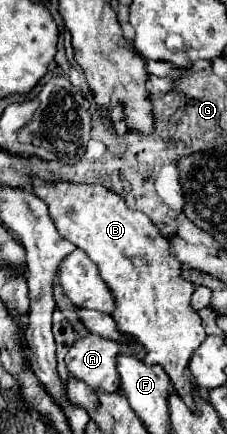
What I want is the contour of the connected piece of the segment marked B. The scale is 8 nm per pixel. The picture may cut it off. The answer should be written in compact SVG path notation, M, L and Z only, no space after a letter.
M39 177L31 179L33 193L41 197L49 205L49 215L55 221L59 235L79 249L83 249L91 261L97 265L101 279L113 291L115 311L113 319L123 333L129 333L137 339L137 343L145 349L143 361L147 365L161 365L165 373L171 377L175 391L181 395L187 407L195 407L191 389L193 381L189 375L189 357L205 339L205 331L201 327L199 315L189 307L189 299L193 293L193 285L181 279L181 263L169 253L167 239L159 233L159 229L149 221L149 217L141 211L129 209L123 197L105 189L103 185L87 185L87 183L71 183L71 181L41 181Z

